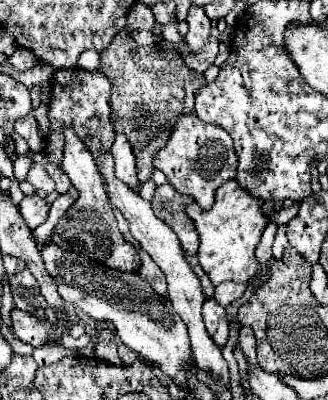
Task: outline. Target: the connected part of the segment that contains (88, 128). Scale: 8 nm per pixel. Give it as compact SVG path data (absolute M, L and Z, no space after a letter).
M60 68L52 78L52 92L48 104L48 120L50 128L44 138L44 154L46 158L62 168L62 152L64 152L64 128L72 128L76 136L86 144L92 152L94 160L106 154L114 142L114 124L110 120L112 106L110 106L110 92L112 84L102 72L90 72L84 68Z

